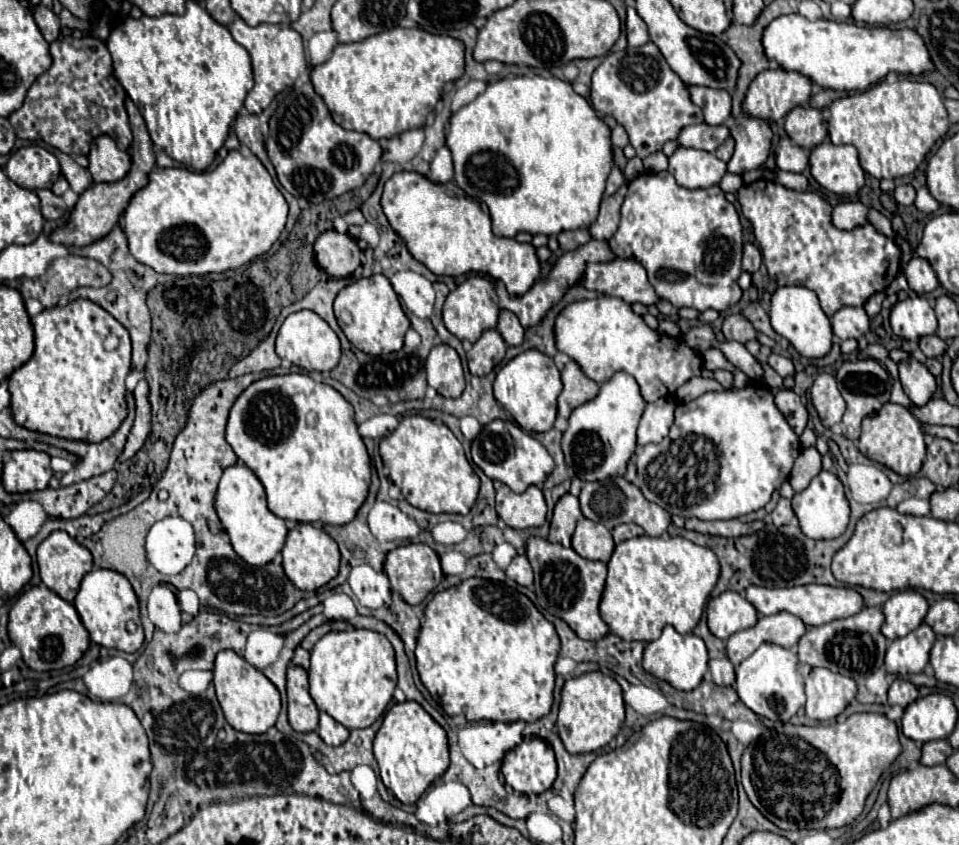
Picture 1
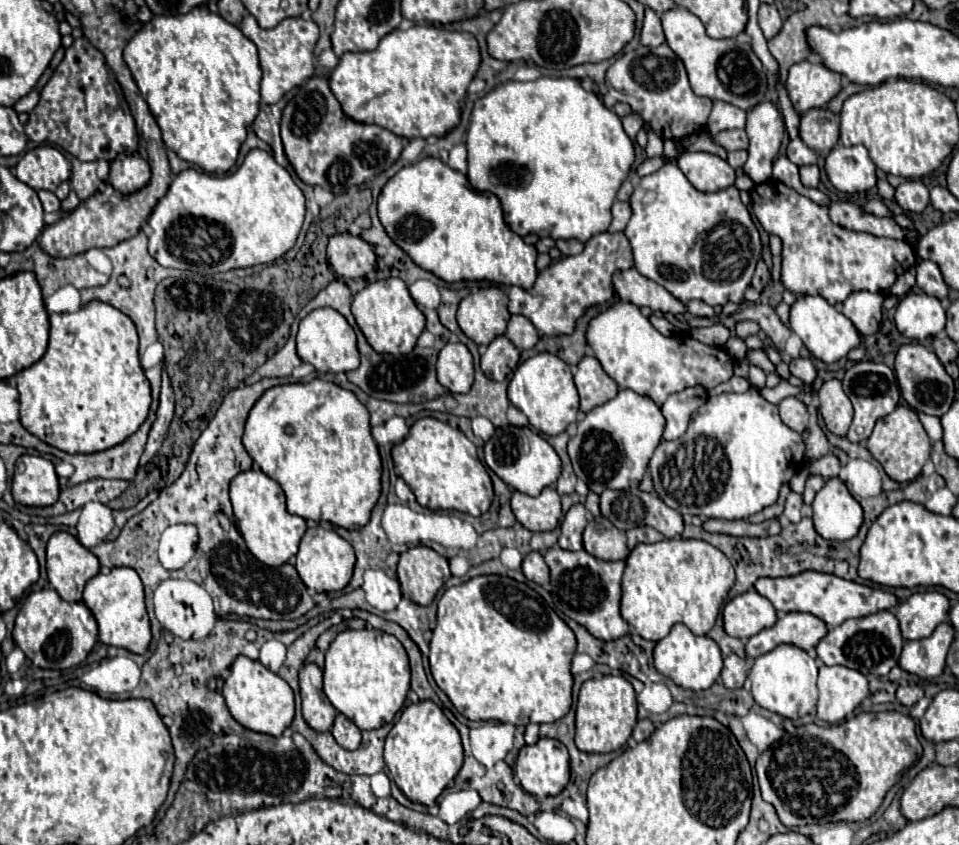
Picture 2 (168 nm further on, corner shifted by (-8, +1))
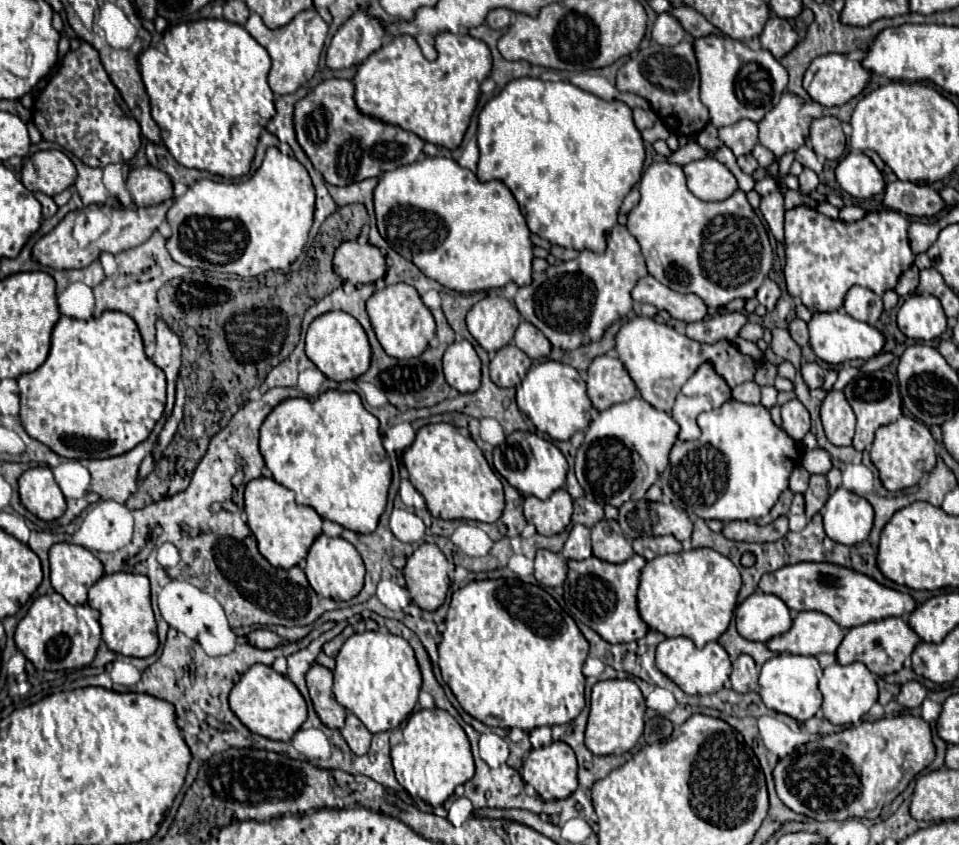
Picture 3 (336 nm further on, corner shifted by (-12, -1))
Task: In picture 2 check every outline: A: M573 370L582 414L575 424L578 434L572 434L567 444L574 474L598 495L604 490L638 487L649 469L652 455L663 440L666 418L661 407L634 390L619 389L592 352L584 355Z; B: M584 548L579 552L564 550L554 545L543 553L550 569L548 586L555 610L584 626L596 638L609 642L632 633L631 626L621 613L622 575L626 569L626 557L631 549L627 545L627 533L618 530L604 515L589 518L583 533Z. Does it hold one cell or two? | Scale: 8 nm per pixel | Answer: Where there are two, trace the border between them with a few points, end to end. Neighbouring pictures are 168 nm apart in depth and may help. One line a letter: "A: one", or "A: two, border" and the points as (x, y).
A: two, border (619, 389), (608, 401), (595, 405), (582, 414)
B: two, border (583, 549), (600, 559), (625, 559)

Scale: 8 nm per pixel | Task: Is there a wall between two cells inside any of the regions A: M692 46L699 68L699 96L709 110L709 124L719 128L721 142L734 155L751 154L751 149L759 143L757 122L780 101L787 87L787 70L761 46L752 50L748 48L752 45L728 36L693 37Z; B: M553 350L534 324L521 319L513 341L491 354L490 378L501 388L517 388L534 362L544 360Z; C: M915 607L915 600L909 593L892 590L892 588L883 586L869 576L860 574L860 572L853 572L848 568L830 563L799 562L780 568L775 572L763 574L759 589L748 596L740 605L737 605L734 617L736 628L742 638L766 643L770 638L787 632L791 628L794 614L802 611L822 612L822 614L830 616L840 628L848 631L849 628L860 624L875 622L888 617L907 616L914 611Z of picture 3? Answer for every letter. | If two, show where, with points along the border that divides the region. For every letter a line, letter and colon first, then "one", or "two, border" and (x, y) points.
A: two, border (756, 123), (751, 119), (743, 117), (733, 123), (723, 125), (719, 129)
B: two, border (512, 342), (523, 351), (534, 361)
C: two, border (758, 590), (765, 593), (773, 593), (793, 614)

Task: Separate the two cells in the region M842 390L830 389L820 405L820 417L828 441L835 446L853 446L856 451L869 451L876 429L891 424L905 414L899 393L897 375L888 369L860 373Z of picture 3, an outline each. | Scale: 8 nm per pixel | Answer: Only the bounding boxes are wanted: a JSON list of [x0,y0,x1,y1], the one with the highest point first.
[[843,369,905,451],[819,389,857,447]]

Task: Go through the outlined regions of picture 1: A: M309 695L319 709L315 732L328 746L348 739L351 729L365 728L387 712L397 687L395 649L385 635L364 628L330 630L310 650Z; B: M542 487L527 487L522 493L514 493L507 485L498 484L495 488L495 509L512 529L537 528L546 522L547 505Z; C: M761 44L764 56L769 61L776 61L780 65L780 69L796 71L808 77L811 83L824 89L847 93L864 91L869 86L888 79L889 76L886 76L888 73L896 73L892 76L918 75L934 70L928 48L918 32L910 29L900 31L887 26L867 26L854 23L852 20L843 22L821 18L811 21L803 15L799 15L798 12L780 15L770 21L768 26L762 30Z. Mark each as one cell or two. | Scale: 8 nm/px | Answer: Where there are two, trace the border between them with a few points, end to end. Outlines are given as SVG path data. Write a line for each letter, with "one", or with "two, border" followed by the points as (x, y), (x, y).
A: two, border (319, 711), (325, 710), (349, 730)
B: one
C: one

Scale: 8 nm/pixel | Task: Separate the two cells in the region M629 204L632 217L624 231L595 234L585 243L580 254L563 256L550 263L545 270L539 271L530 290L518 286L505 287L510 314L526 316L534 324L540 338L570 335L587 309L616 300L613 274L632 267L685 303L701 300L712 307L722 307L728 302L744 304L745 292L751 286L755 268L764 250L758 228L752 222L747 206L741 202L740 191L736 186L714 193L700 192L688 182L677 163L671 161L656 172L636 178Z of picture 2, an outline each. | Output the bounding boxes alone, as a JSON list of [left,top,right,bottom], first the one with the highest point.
[[624,162,764,306],[505,231,634,338]]

